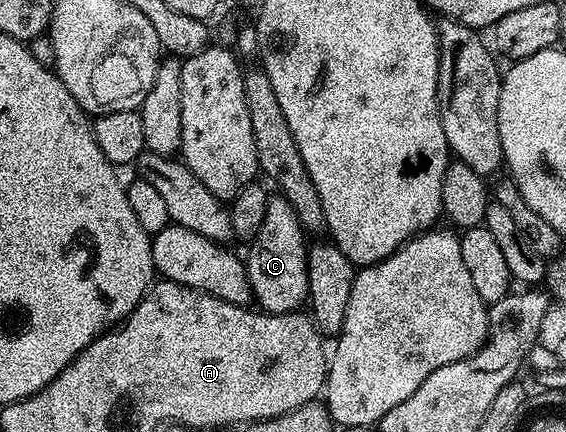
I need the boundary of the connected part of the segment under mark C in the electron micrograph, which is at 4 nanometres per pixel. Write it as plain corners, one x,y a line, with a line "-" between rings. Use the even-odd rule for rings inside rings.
282,197
268,198
265,222
261,224
261,229
257,229
257,237
250,240
251,252
245,255
251,294
266,314
280,315
304,306
307,299
308,246
303,226
289,201

